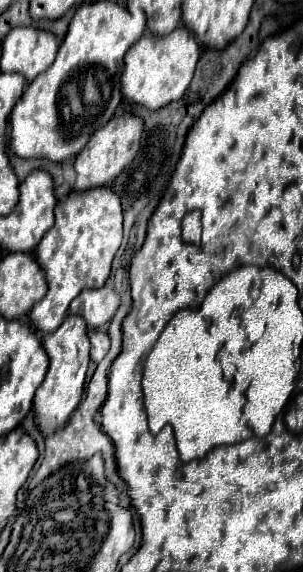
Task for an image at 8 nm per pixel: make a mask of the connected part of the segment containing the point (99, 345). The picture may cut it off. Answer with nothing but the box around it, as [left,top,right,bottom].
[89,330,109,364]

